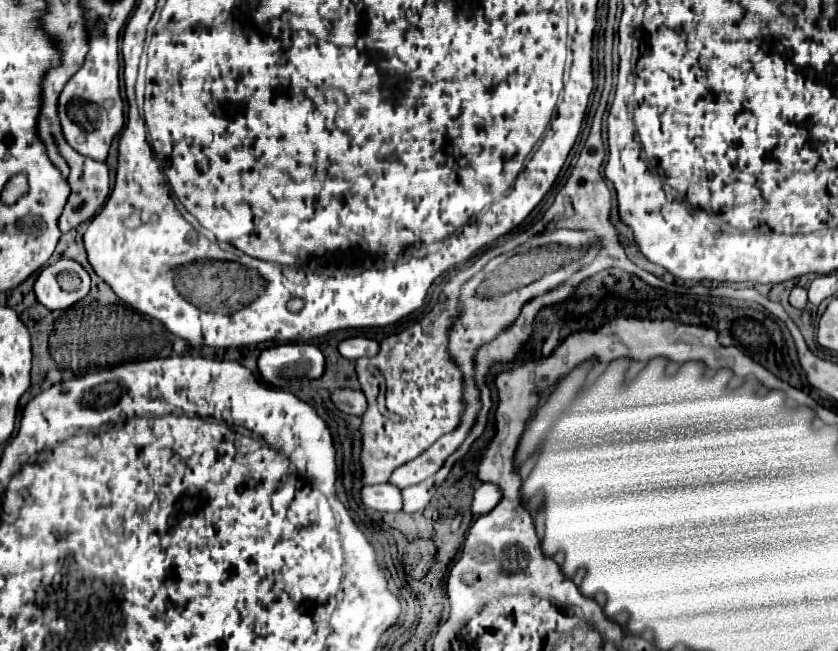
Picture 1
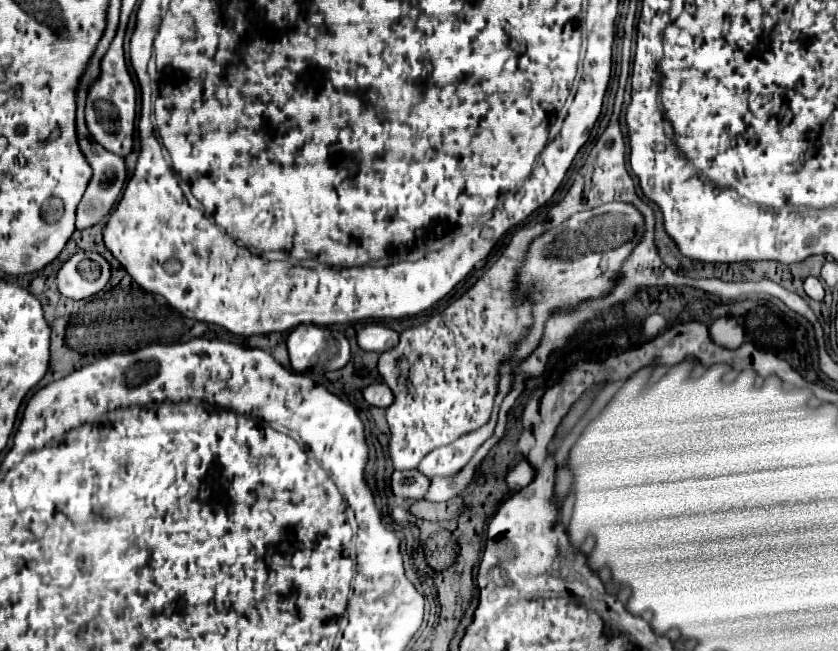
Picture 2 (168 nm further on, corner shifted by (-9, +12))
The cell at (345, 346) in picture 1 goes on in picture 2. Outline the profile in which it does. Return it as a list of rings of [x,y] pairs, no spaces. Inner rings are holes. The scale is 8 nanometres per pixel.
[[[366,324],[358,332],[358,344],[362,350],[386,352],[398,344],[398,332],[382,324]]]

